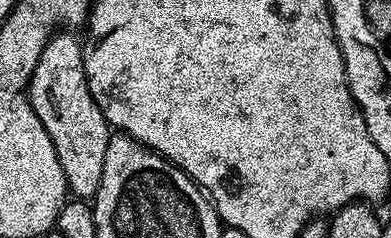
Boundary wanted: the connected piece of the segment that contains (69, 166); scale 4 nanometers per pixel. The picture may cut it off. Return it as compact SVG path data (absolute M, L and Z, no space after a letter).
M58 31L49 38L43 47L43 55L39 55L39 63L35 63L35 71L29 77L27 96L35 115L39 115L39 123L47 127L47 135L51 135L51 143L55 143L55 155L59 155L59 167L63 167L68 192L77 199L92 199L103 183L103 159L107 159L111 126L87 87L85 51L73 33L76 32Z

